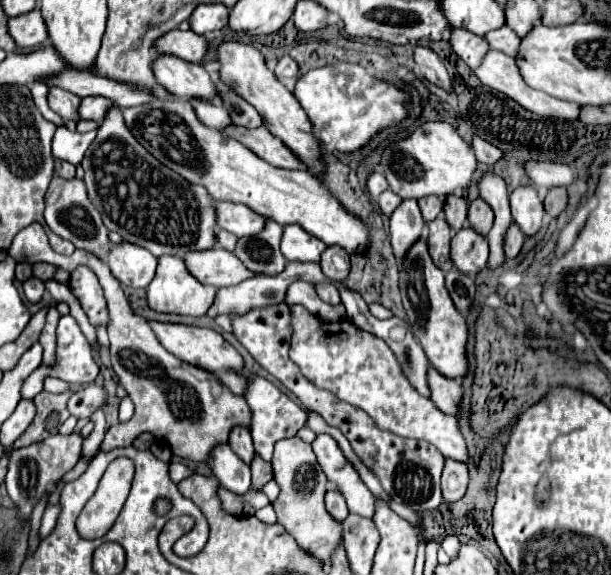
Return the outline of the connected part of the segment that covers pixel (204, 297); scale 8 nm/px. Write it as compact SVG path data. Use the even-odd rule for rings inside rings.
M161 255L157 275L147 287L147 305L157 313L175 313L175 315L189 315L189 317L203 317L207 309L213 305L217 295L217 287L201 285L193 275L189 275L181 257Z

